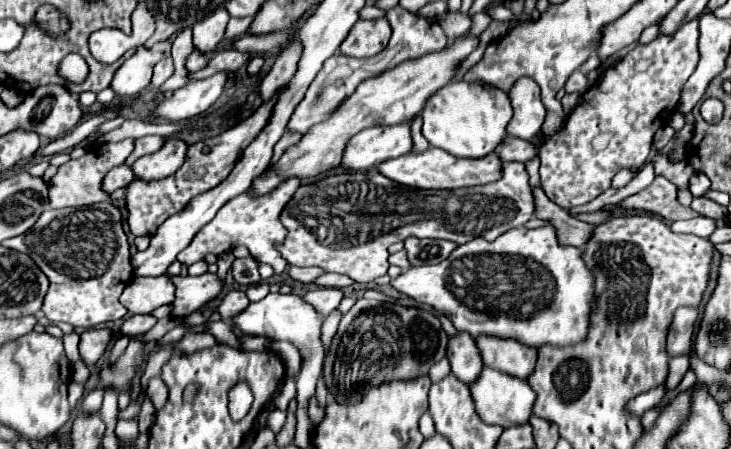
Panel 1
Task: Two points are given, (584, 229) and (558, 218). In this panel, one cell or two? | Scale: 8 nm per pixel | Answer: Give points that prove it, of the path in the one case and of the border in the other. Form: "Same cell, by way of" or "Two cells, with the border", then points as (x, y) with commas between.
Same cell, by way of (578, 232)

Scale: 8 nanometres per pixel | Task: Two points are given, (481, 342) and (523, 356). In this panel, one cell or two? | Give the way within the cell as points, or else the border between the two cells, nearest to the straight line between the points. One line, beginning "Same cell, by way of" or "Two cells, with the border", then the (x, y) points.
Same cell, by way of (502, 346)

